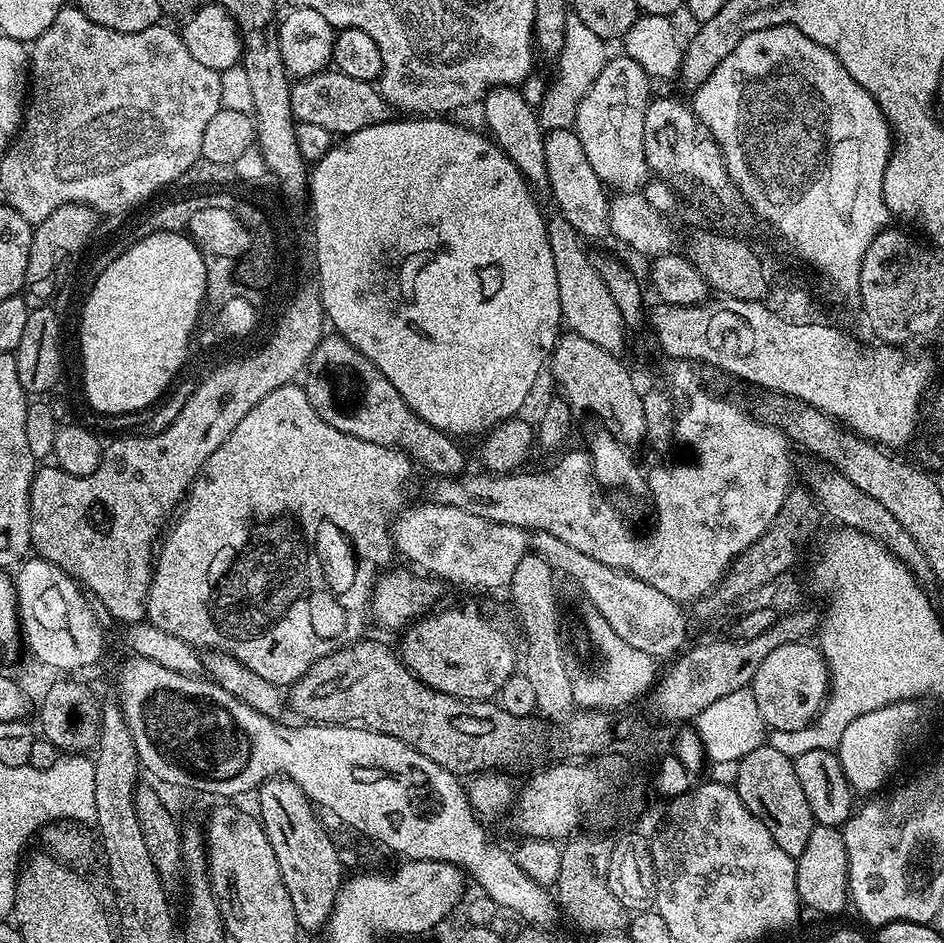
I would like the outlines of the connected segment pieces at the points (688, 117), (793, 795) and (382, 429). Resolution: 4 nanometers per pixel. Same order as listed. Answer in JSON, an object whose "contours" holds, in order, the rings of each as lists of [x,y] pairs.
{"contours":[[[[656,97],[649,101],[646,118],[643,119],[643,150],[649,171],[657,177],[668,180],[673,178],[672,176],[684,176],[718,194],[731,191],[728,166],[724,156],[720,154],[720,147],[709,128],[697,118],[696,113],[685,101],[682,103],[674,98]]],[[[763,743],[756,750],[750,751],[739,760],[738,778],[734,785],[738,798],[744,805],[774,834],[774,842],[786,850],[786,854],[797,857],[806,850],[806,842],[810,839],[812,829],[816,827],[816,819],[810,810],[810,802],[806,802],[806,793],[802,791],[802,782],[798,782],[798,774],[793,757],[774,750],[770,743]]],[[[325,335],[309,360],[305,378],[311,405],[335,429],[363,441],[403,448],[415,461],[424,462],[434,476],[460,476],[465,471],[466,460],[459,443],[420,419],[382,370],[343,336]]]]}

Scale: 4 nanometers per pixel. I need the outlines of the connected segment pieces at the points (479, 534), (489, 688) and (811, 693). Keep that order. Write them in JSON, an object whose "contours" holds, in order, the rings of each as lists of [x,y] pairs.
{"contours":[[[[425,502],[401,509],[392,526],[395,551],[425,573],[454,584],[482,588],[509,587],[514,571],[528,552],[527,531],[512,524],[490,522],[460,507]]],[[[464,604],[461,608],[444,608],[441,612],[439,612],[439,610],[433,610],[415,621],[415,623],[403,633],[403,636],[404,641],[401,642],[400,648],[398,647],[398,652],[403,659],[404,665],[407,666],[408,669],[412,671],[412,673],[426,686],[430,686],[439,692],[450,694],[454,698],[462,698],[463,700],[492,700],[503,690],[504,683],[506,683],[515,672],[516,675],[518,672],[518,650],[516,654],[515,642],[512,641],[511,638],[508,637],[507,634],[504,633],[486,613],[480,612],[480,608],[476,604]]],[[[801,642],[778,646],[778,650],[771,652],[766,662],[758,666],[758,674],[754,674],[750,689],[769,729],[802,730],[816,719],[824,707],[830,687],[828,663],[819,647],[812,645],[811,648],[810,645]]]]}

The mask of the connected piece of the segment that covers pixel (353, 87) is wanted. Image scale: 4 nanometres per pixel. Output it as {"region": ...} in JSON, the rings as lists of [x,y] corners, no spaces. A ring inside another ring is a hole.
{"region":[[[335,70],[299,77],[292,85],[290,106],[293,116],[300,124],[322,126],[330,130],[336,138],[349,136],[366,126],[381,124],[393,119],[394,116],[392,105],[380,93],[375,83],[350,78],[350,74],[342,74]]]}

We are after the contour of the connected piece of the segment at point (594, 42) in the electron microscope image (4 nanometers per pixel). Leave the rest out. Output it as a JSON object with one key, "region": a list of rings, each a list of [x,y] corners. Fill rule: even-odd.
{"region":[[[575,14],[567,15],[563,48],[557,55],[558,72],[552,86],[547,90],[542,104],[538,106],[537,116],[545,131],[572,128],[575,125],[577,108],[582,98],[594,84],[610,58],[607,41],[602,40],[594,30],[589,30]]]}

